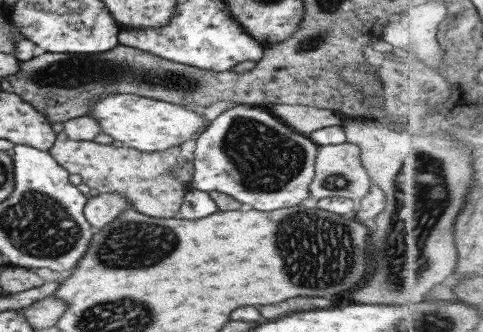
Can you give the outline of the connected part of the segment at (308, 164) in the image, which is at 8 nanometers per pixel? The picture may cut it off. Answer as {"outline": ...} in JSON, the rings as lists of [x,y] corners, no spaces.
{"outline":[[[237,104],[211,120],[196,138],[193,151],[193,175],[190,189],[218,191],[257,211],[273,211],[293,207],[309,197],[307,187],[313,179],[316,145],[303,134],[281,123],[262,106]]]}

